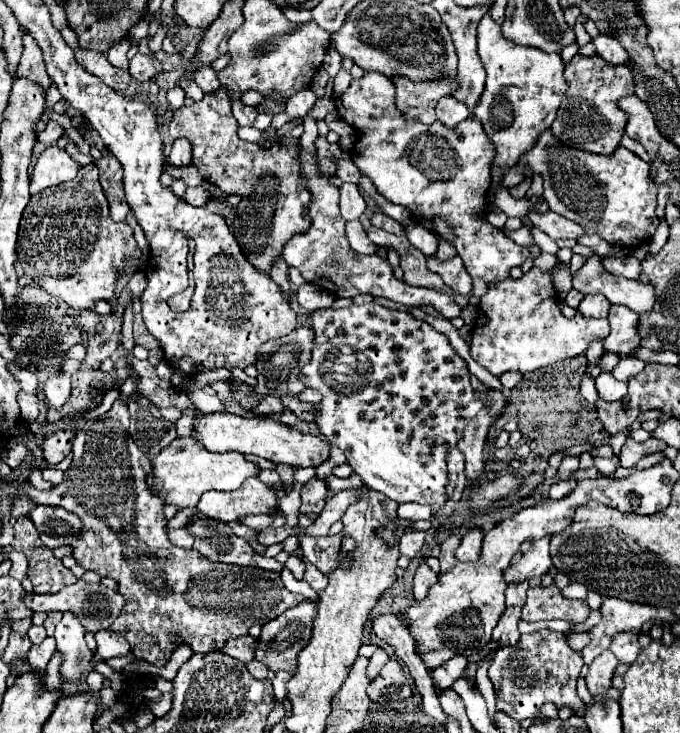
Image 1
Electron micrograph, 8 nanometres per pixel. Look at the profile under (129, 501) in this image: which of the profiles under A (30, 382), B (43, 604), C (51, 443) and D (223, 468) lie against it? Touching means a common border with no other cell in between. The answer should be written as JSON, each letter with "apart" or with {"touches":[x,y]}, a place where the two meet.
{"A":"apart","B":{"touches":[122,608]},"C":{"touches":[72,440]},"D":{"touches":[148,484]}}

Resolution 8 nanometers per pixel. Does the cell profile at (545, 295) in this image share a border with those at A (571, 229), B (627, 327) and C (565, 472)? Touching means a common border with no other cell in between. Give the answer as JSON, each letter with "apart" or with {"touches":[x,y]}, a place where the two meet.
{"A":"apart","B":{"touches":[609,328]},"C":"apart"}

